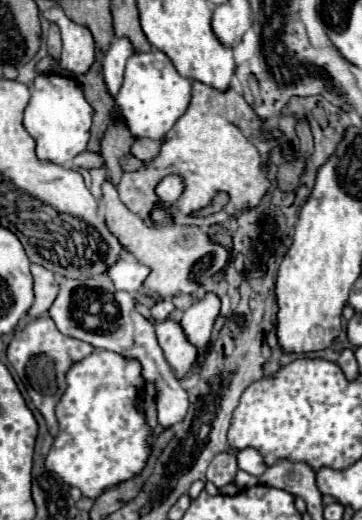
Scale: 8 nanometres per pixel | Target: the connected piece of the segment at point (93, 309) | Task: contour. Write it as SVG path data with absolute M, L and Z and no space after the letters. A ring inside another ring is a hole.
M96 275L94 279L90 277L86 281L60 279L60 293L54 305L50 307L48 315L54 319L58 331L68 337L76 337L94 347L140 359L146 383L154 381L158 389L156 401L158 401L160 425L174 427L176 423L184 421L188 411L188 395L182 389L176 371L164 359L164 353L156 341L154 323L136 311L136 301L130 293L118 291L106 275Z

